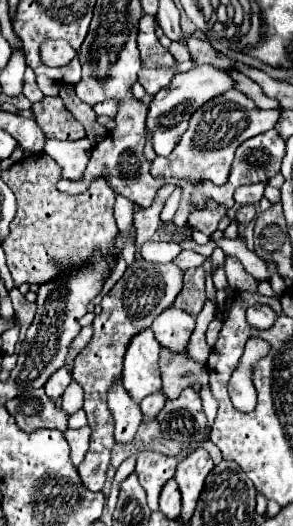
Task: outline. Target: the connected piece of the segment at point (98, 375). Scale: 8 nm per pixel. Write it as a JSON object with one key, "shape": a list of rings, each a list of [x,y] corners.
{"shape":[[[138,259],[132,265],[128,265],[126,273],[102,299],[102,313],[94,319],[94,337],[74,361],[72,375],[84,389],[84,409],[88,413],[88,425],[92,427],[90,449],[84,461],[78,465],[80,479],[90,491],[102,491],[106,481],[110,451],[114,447],[114,419],[108,409],[108,391],[114,385],[114,381],[122,377],[122,361],[128,343],[134,335],[148,329],[162,311],[172,307],[176,295],[182,289],[182,275],[182,269],[174,263],[154,265],[144,259]]]}

